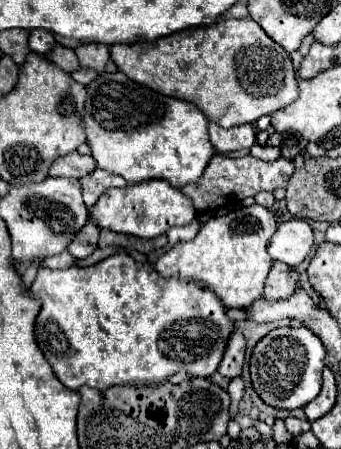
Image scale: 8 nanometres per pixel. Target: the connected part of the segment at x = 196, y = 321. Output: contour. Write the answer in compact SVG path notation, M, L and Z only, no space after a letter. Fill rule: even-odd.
M112 254L88 268L42 268L30 286L30 296L42 304L34 324L36 344L50 362L56 378L70 390L78 390L84 384L98 390L130 382L160 384L178 370L200 378L212 376L236 328L214 290L202 288L192 280L160 278L152 266L140 264L128 254Z

